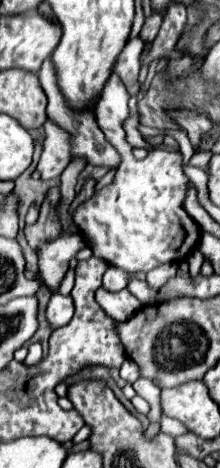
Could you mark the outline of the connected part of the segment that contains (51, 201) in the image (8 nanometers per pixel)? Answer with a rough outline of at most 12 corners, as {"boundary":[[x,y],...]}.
{"boundary":[[52,188],[32,226],[24,228],[34,252],[56,236],[60,224],[56,204],[60,190]]}

